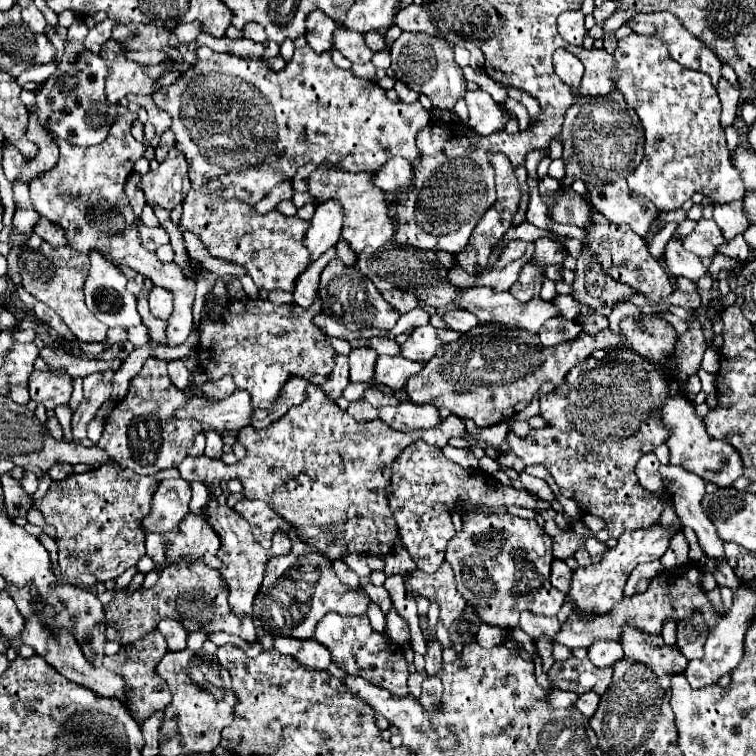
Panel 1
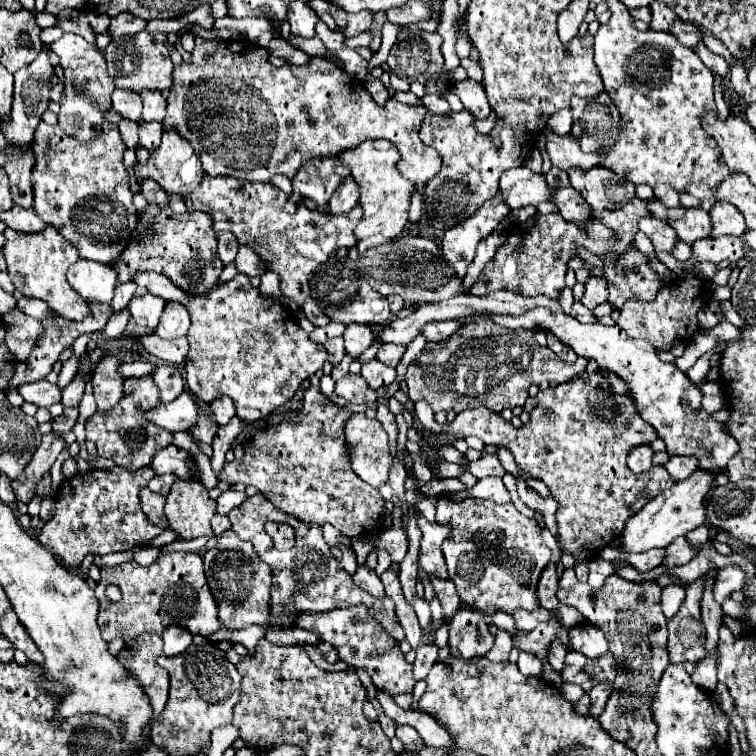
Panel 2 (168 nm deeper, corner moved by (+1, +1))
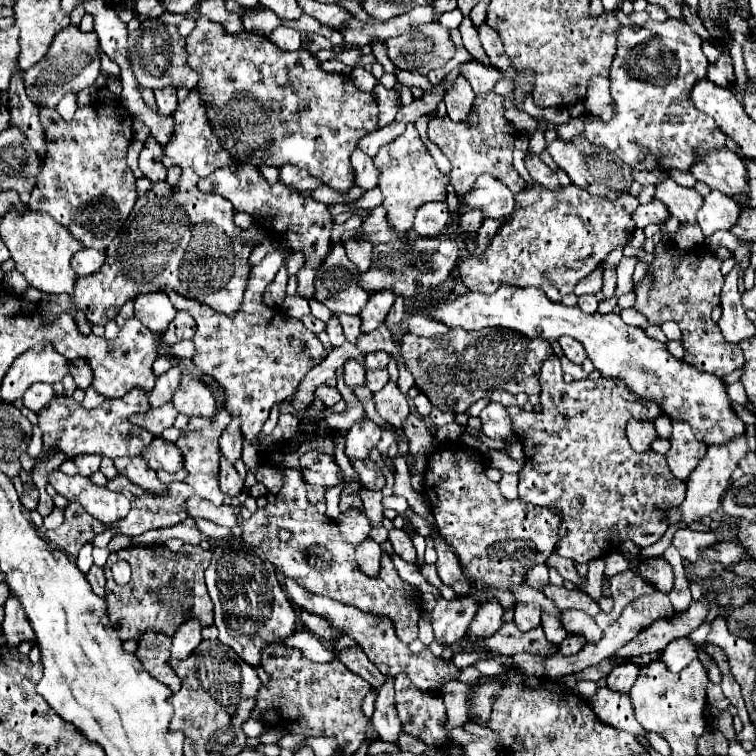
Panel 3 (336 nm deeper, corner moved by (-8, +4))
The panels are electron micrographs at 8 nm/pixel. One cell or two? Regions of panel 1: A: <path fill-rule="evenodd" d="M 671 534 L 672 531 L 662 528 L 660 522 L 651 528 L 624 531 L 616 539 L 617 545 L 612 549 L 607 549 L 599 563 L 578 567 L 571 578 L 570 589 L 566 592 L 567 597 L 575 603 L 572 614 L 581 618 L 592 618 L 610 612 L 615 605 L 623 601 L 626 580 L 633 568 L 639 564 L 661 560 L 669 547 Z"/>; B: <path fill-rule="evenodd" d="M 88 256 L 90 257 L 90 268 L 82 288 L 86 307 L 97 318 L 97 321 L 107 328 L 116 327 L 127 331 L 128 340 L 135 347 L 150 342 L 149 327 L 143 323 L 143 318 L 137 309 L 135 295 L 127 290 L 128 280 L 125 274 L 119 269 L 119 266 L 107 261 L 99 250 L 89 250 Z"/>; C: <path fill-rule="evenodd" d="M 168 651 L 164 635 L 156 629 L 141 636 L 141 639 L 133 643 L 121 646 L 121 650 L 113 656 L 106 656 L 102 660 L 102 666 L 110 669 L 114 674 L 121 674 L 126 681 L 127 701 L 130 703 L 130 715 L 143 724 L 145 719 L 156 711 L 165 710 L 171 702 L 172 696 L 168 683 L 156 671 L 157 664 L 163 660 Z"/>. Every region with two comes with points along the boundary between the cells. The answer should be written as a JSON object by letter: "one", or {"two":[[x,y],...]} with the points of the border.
{"A":"one","B":"one","C":"one"}

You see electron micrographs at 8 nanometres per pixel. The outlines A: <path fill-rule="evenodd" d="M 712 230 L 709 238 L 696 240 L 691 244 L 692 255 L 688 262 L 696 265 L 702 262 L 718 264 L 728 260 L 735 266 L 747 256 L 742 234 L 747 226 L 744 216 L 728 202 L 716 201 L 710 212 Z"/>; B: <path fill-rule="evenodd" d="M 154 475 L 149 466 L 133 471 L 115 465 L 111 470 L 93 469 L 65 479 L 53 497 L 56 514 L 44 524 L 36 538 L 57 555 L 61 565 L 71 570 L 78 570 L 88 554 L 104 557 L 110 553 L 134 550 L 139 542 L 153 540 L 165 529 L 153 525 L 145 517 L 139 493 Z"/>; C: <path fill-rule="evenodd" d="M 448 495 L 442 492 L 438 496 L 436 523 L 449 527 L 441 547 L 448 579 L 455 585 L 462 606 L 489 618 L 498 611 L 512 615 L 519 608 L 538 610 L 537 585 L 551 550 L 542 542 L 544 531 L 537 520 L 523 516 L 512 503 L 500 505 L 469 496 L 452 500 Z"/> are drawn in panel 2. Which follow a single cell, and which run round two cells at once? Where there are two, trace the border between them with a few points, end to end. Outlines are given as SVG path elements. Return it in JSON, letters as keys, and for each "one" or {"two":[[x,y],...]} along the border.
{"A":{"two":[[710,237],[717,237],[723,234],[740,237]]},"B":"one","C":"one"}

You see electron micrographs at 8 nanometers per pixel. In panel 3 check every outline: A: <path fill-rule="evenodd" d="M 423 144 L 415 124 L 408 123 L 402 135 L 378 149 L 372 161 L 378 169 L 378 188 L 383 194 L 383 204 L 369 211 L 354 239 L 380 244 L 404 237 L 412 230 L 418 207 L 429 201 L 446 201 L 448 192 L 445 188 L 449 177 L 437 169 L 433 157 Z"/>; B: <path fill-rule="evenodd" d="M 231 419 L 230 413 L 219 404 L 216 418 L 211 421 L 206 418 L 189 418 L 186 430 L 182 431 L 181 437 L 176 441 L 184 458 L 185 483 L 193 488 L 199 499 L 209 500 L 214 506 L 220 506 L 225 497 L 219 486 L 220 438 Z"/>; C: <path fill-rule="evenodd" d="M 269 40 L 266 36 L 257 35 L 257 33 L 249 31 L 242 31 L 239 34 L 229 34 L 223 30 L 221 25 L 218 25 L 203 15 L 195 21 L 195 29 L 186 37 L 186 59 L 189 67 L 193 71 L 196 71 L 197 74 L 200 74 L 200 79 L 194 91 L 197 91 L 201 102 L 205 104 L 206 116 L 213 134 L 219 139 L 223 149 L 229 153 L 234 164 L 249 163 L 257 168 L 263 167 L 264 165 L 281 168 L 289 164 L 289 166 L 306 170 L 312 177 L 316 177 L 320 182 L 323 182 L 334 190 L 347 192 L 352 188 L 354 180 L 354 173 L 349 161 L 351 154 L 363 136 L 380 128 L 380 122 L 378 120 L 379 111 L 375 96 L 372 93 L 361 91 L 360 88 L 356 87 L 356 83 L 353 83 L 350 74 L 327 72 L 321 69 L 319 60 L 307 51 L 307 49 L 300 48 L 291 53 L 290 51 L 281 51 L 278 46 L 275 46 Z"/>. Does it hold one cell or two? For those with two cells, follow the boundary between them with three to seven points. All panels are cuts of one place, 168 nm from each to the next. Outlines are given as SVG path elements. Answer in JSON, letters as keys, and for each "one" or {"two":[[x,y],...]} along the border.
{"A":{"two":[[382,205],[385,211],[385,221],[389,227],[395,233],[403,234]]},"B":"one","C":"one"}

